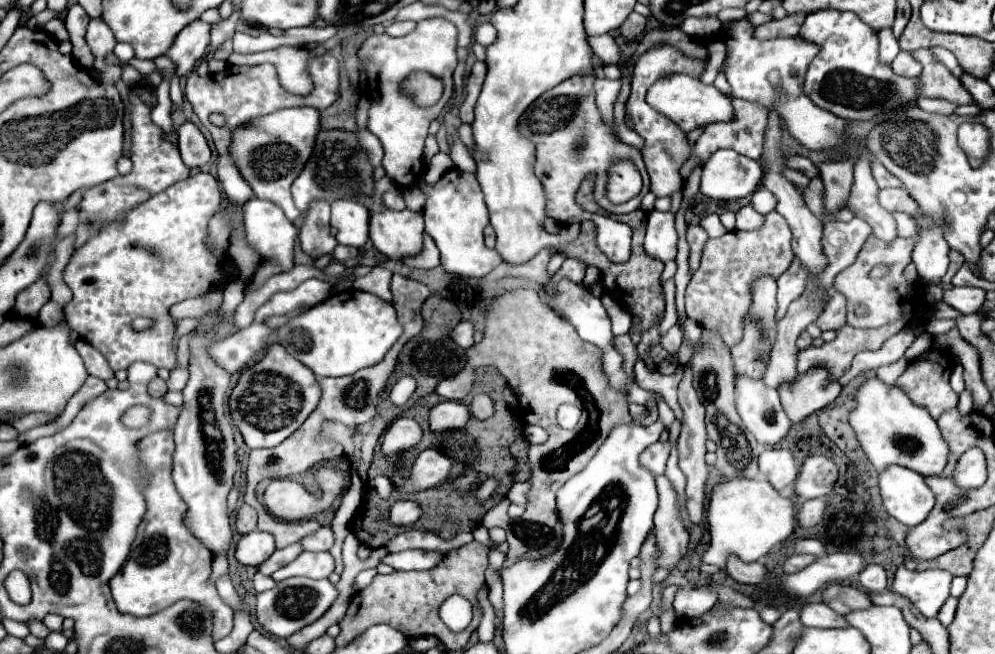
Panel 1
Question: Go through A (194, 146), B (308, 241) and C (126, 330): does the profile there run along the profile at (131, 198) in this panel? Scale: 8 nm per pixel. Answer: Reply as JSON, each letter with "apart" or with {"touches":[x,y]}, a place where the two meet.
{"A":{"touches":[181,158]},"B":"apart","C":{"touches":[142,202]}}

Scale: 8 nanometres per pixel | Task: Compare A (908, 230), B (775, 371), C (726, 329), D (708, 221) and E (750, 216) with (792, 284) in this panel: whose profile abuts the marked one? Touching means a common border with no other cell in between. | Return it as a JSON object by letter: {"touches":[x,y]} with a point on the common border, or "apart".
{"A":"apart","B":{"touches":[788,306]},"C":{"touches":[787,269]},"D":"apart","E":"apart"}

